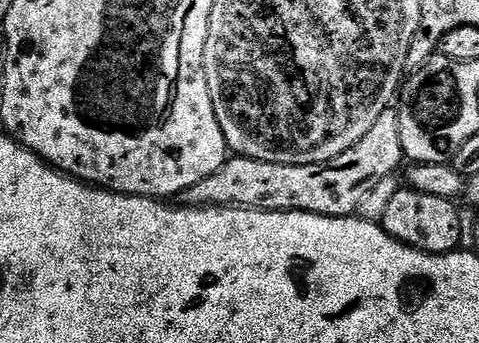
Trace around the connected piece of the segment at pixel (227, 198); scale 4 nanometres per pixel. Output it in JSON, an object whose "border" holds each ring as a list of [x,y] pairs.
{"border":[[[390,107],[378,115],[378,123],[354,143],[342,155],[334,159],[326,159],[322,163],[309,165],[287,165],[286,163],[266,163],[262,159],[250,159],[239,155],[229,156],[228,161],[214,175],[206,175],[202,183],[194,183],[182,194],[186,205],[227,205],[237,209],[269,209],[279,213],[317,213],[323,217],[350,217],[357,212],[362,199],[367,197],[374,187],[382,180],[391,178],[400,164],[405,164],[406,158],[402,151],[402,131],[398,131],[400,114]]]}

